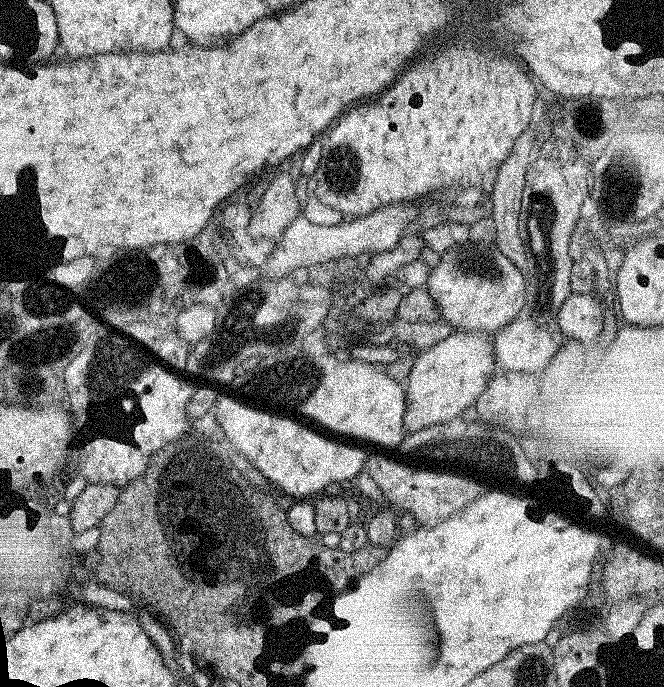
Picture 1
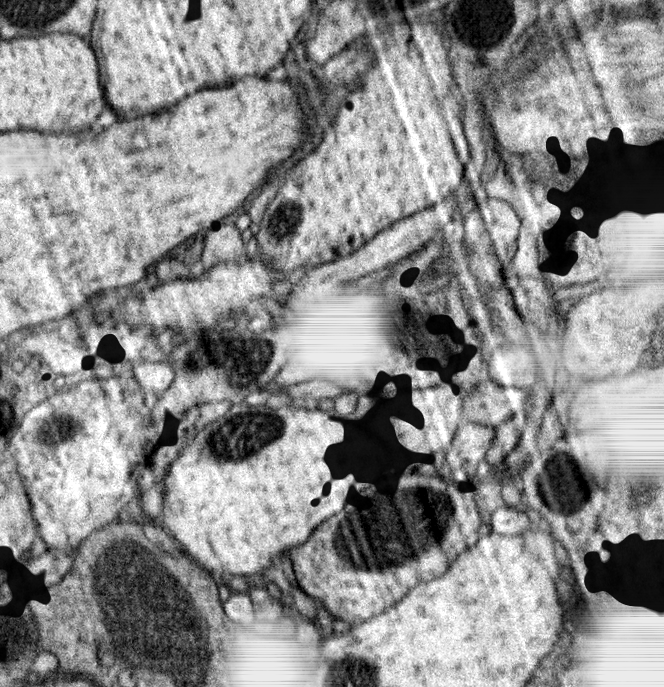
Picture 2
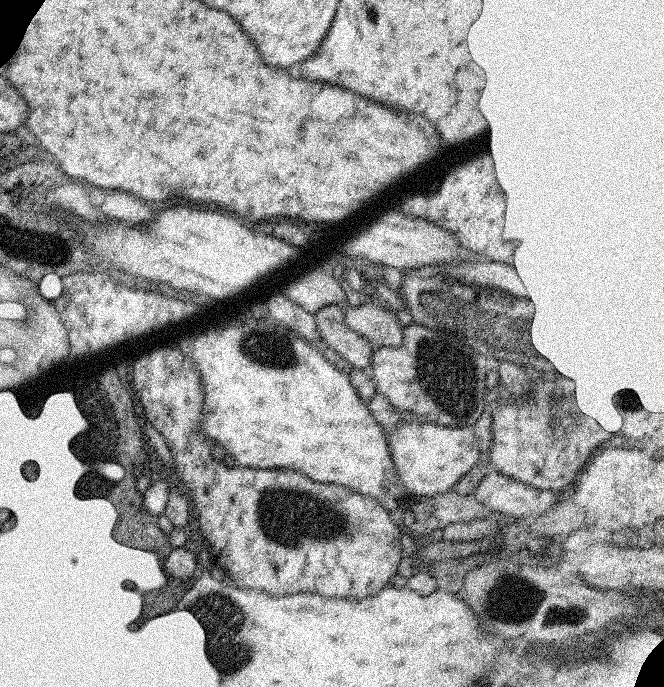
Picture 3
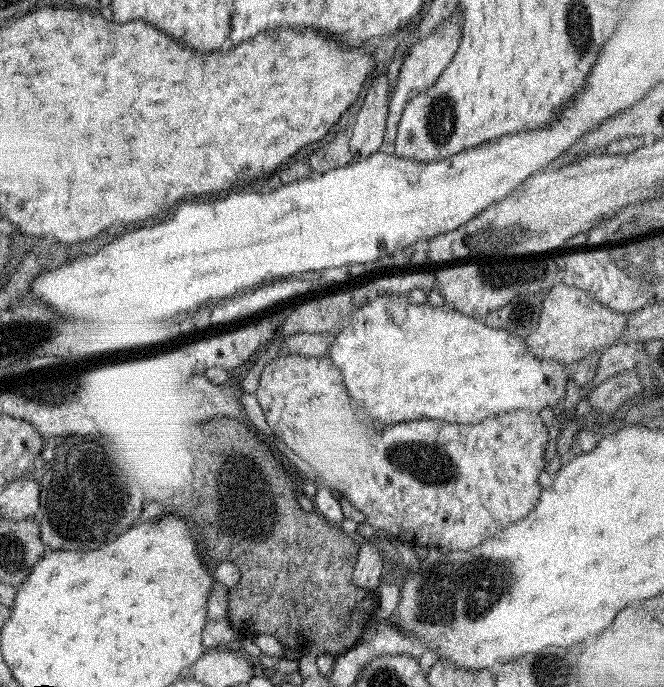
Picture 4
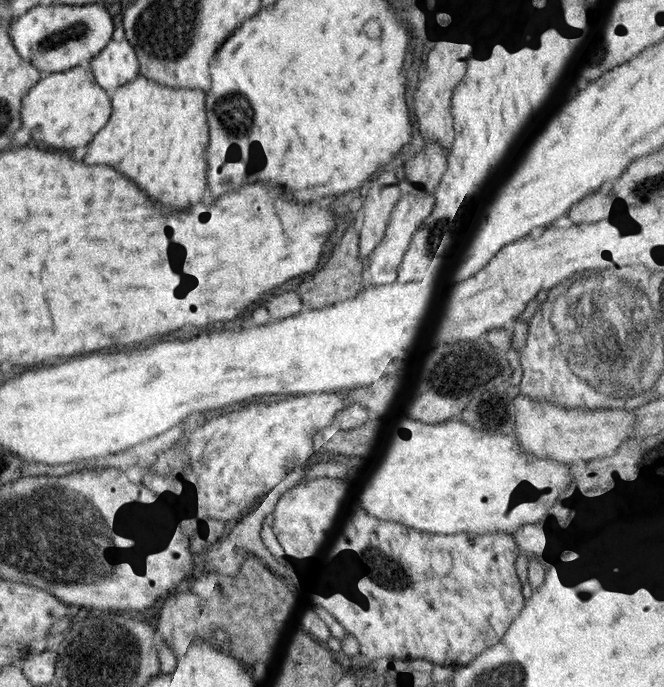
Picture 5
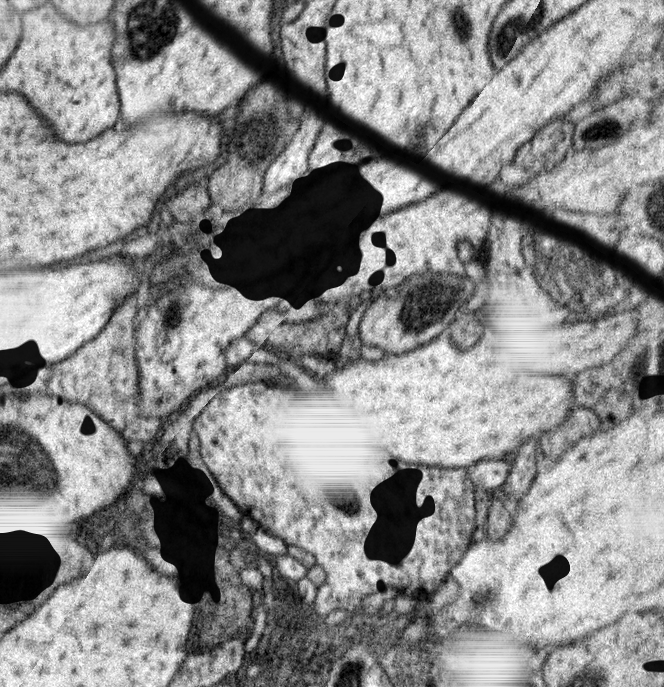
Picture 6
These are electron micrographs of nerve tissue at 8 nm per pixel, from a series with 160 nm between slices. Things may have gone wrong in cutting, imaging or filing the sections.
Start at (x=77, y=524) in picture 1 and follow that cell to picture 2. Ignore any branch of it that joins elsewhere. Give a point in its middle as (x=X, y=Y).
(x=51, y=568)

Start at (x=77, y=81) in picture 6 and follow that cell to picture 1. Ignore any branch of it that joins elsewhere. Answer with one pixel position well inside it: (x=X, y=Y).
(x=121, y=3)

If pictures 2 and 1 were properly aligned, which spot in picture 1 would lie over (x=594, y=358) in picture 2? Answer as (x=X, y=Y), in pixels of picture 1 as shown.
(x=660, y=297)

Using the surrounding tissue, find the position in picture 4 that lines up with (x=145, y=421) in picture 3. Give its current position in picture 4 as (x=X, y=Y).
(x=282, y=446)

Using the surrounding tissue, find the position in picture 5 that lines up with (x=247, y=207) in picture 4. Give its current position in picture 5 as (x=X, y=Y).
(x=233, y=333)

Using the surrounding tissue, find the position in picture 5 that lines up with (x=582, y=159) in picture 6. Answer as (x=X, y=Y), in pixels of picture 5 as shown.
(x=649, y=210)

